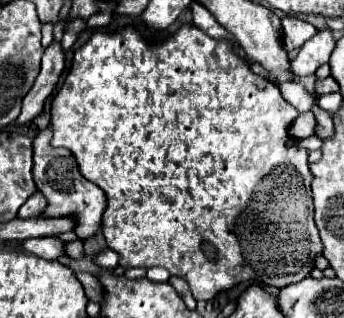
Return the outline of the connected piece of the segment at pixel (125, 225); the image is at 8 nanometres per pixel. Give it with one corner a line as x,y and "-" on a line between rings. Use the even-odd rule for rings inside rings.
181,26
177,34
167,36
163,42
153,42
153,40
145,40
135,28
121,28
113,34
105,34
105,32
95,32
81,48
75,50
73,56
73,64
69,74
65,76
65,82
61,86
61,90
57,92
57,96
53,98
53,110
51,110
51,130
53,130
53,146
61,146
61,148
69,148
79,164
81,174
91,180
93,184
97,184
105,194
107,194
107,210
103,214
103,226
101,232
107,240
107,246
111,250
115,250
119,254
119,264
123,268
131,268
131,266
141,266
141,268
151,268
151,266
163,266
167,268
173,276
179,276
183,280
187,280
187,284
191,286
191,294
195,300
211,300
213,296
217,296
223,290
231,290
243,282
255,282
259,286
275,286
275,288
283,288
289,286
293,282
299,282
303,278
307,278
311,274
311,270
315,268
315,258
323,252
323,244
319,238
319,232
313,224
313,202
311,202
311,172
307,168
307,150
299,148
299,146
287,146
289,134
287,128
291,124
291,120
297,116
299,112
281,96
281,92
277,90
277,86
269,84
267,80
263,80
261,76
253,74
249,70
249,66
233,52
231,42
227,40
215,40
211,36
207,36
205,32
201,32
195,26
-
279,166
291,166
291,178
293,186
299,186
299,218
297,218
297,226
303,226
307,222
307,230
297,228
293,230
293,244
287,242
287,246
261,246
253,244
253,242
239,242
237,234
235,234
235,226
237,226
237,218
243,214
245,206
251,202
251,196
255,194
257,186
263,182
265,176
269,176
275,168

